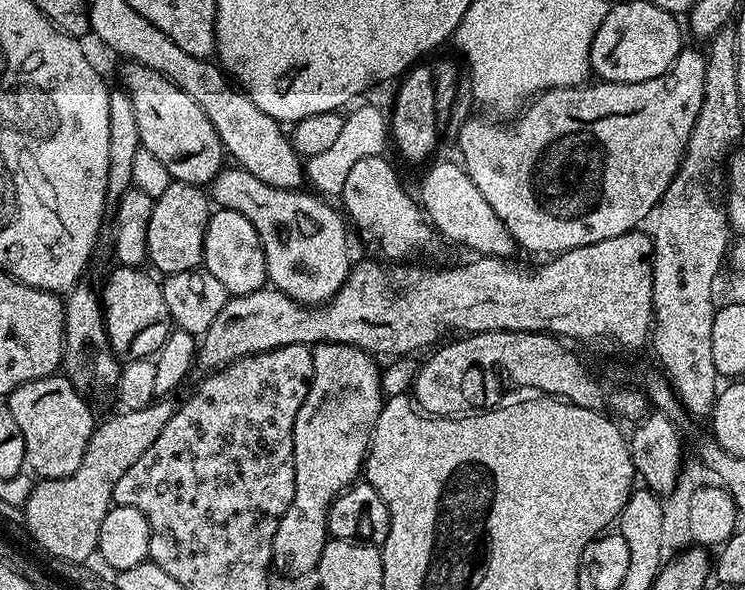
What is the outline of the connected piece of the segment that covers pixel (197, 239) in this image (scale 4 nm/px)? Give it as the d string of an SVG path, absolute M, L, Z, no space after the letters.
M174 182L166 190L166 194L155 197L152 213L148 219L146 230L146 246L148 247L149 265L157 268L155 271L160 274L171 274L201 267L204 259L204 239L206 238L206 226L210 215L210 196L199 184L182 184Z

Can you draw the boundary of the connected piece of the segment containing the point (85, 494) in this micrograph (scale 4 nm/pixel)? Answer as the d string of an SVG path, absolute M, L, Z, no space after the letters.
M160 398L145 408L120 410L117 416L105 424L97 423L86 446L82 466L61 480L41 479L33 483L32 492L22 507L22 524L28 527L30 535L40 548L45 548L57 560L88 562L98 549L98 534L102 530L102 518L113 507L114 486L118 478L154 446L154 438L162 434L166 422L177 410L168 398Z

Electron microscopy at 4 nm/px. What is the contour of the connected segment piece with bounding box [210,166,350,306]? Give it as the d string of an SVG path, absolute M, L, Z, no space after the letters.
M239 166L221 168L210 185L210 196L215 203L217 200L220 208L229 208L250 218L254 230L258 230L258 238L262 242L262 250L266 254L266 268L271 287L294 298L299 304L319 306L327 304L332 299L332 295L346 282L350 271L350 263L348 264L349 225L339 211L336 213L328 205L331 203L327 199L308 190L266 186L266 182L262 182L262 178L254 178L254 174L250 174L245 168Z

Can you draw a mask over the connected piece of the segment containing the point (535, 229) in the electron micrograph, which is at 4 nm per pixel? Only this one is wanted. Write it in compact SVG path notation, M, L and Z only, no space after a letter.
M684 46L681 47L678 58L670 66L670 70L665 76L633 84L595 82L596 84L589 83L587 86L579 88L551 88L550 91L541 92L539 96L535 97L511 122L491 124L488 120L471 118L465 122L461 130L459 159L462 161L462 167L474 182L474 186L478 186L478 190L482 190L482 198L486 198L486 202L490 202L494 214L498 214L498 218L502 218L506 230L510 230L512 239L521 249L525 248L528 252L548 252L544 254L569 252L575 248L590 246L594 242L606 242L606 238L614 238L639 229L643 225L640 223L647 216L649 219L655 213L666 186L670 186L670 182L680 169L680 160L684 157L688 139L694 130L698 110L702 110L702 90L706 87L704 58L703 51L695 52L694 49Z

